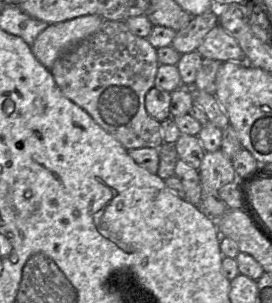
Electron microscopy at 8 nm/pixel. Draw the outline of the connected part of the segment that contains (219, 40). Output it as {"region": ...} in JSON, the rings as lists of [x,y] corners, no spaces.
{"region":[[[219,24],[208,32],[196,51],[203,58],[221,62],[246,62],[238,42]]]}

